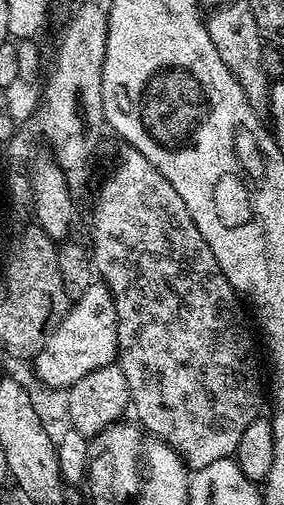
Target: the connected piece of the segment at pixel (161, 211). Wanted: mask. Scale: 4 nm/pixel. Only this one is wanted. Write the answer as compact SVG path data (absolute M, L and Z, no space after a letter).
M128 146L122 149L117 156L117 165L114 166L113 173L97 188L97 197L93 200L93 213L89 216L89 232L93 235L93 266L96 275L113 295L117 315L116 363L123 378L127 378L131 408L132 411L137 411L136 419L140 427L152 437L162 440L164 444L170 444L181 456L185 467L196 470L209 466L211 462L217 462L219 458L232 457L239 446L239 438L243 438L243 430L247 430L247 426L251 426L251 422L255 422L262 415L261 372L257 369L256 358L253 357L253 340L249 337L249 328L245 325L244 314L241 313L242 301L239 294L231 286L231 282L227 282L223 270L219 270L215 254L211 254L211 246L207 246L203 234L199 234L199 226L195 226L183 198L179 198L175 186L171 186L171 182L167 182L167 178L163 178L163 174L159 174L159 170L155 170L155 166L151 166L151 162L147 162L147 158L139 154L139 150Z

